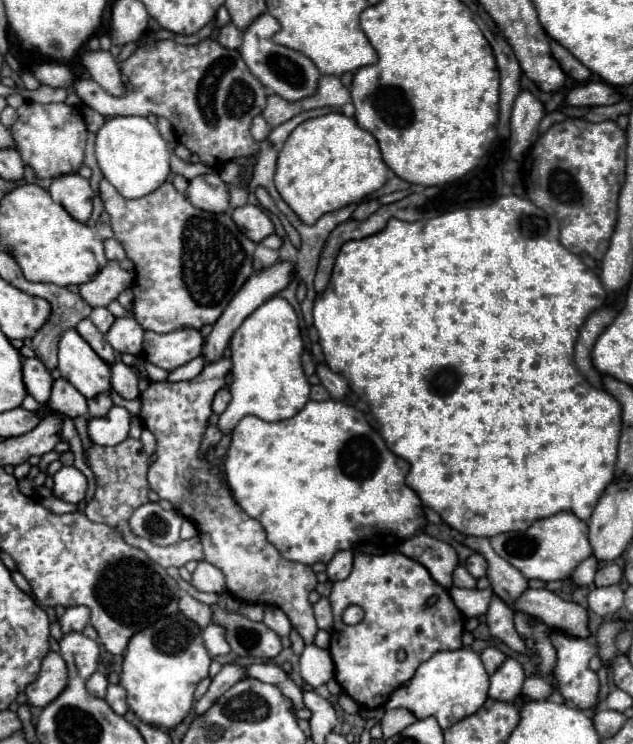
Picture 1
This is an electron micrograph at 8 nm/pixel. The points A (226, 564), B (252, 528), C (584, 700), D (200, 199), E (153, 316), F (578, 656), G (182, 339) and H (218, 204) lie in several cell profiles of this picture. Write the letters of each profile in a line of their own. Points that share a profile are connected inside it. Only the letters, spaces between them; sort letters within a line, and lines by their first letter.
A B
C F
D H
E
G

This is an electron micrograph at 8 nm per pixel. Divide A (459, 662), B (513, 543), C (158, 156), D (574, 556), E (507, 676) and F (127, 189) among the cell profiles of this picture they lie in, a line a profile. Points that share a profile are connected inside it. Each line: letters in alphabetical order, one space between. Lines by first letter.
A
B D
C F
E

